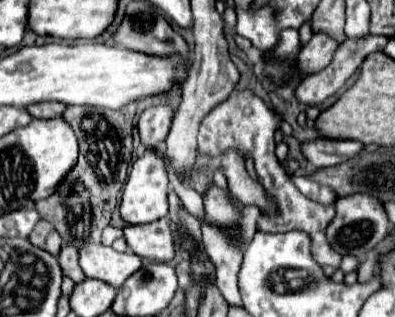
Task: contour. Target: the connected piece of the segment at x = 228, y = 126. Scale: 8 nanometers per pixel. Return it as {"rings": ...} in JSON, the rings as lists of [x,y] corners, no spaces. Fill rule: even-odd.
{"rings":[[[247,89],[235,91],[223,103],[213,107],[213,111],[209,115],[205,115],[205,119],[201,121],[199,151],[213,155],[213,157],[219,157],[227,149],[235,147],[243,153],[243,157],[251,155],[255,161],[255,171],[257,171],[259,179],[263,179],[263,189],[265,189],[269,201],[275,203],[275,211],[277,211],[275,215],[267,215],[261,211],[259,219],[257,219],[257,231],[263,231],[263,233],[285,233],[291,229],[307,231],[311,235],[311,241],[313,241],[315,261],[319,265],[333,265],[335,269],[339,269],[341,255],[337,255],[337,251],[333,251],[325,239],[325,227],[331,223],[331,219],[335,215],[335,207],[321,205],[321,203],[307,199],[293,185],[293,181],[287,177],[287,173],[279,165],[279,159],[275,157],[273,133],[275,133],[275,129],[279,129],[281,121],[283,121],[283,117],[277,115],[275,111],[271,111],[265,105],[265,101],[261,97],[257,97],[253,91],[247,91]]]}

